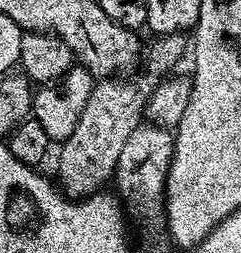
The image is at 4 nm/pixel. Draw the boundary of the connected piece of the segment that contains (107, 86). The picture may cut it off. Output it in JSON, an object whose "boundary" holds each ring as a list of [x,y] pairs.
{"boundary":[[[164,35],[154,40],[151,48],[146,48],[142,60],[143,75],[132,74],[130,77],[103,77],[89,93],[89,102],[81,112],[81,121],[77,129],[62,140],[59,151],[58,186],[64,195],[72,200],[82,199],[96,191],[106,188],[115,173],[118,157],[125,141],[139,123],[144,122],[147,102],[160,82],[176,70],[183,50],[188,50],[189,43],[183,35]]]}

